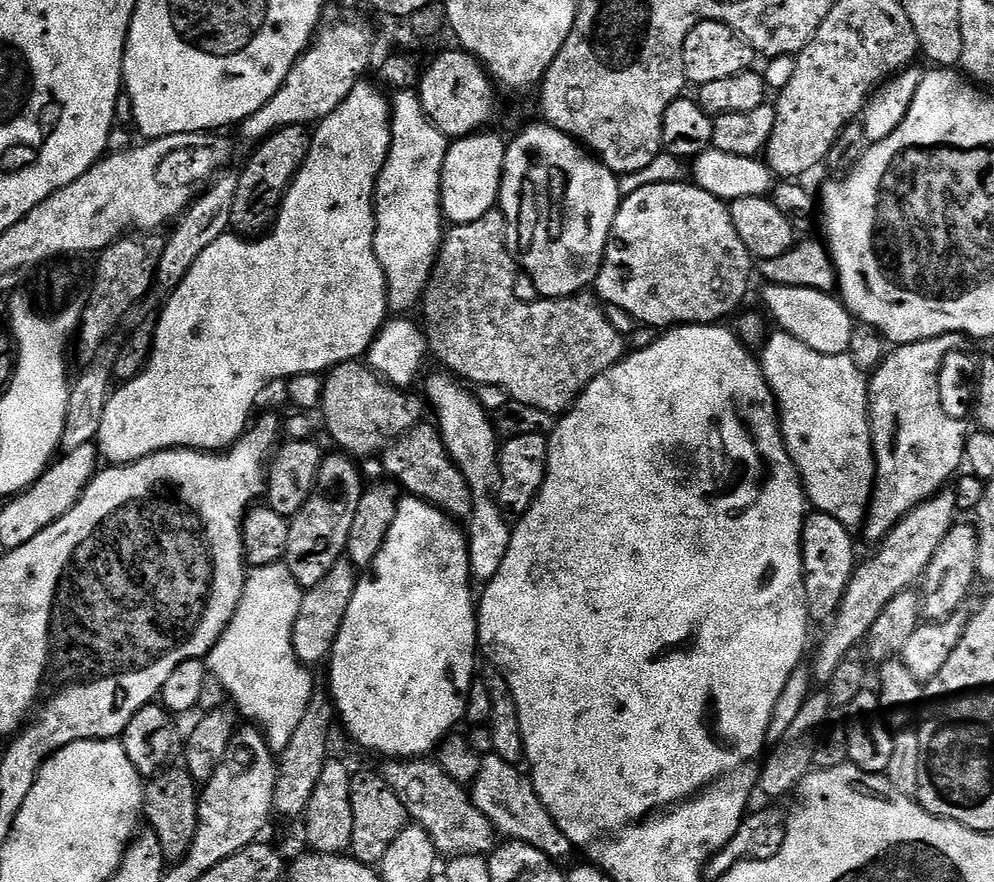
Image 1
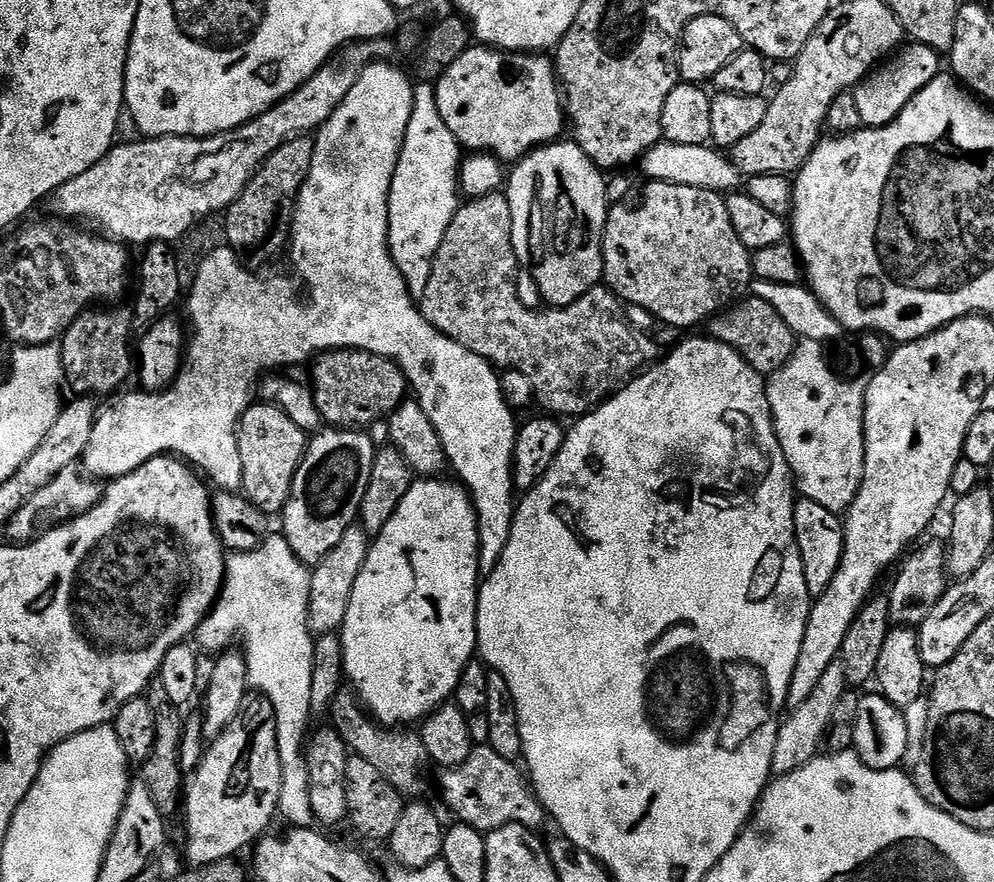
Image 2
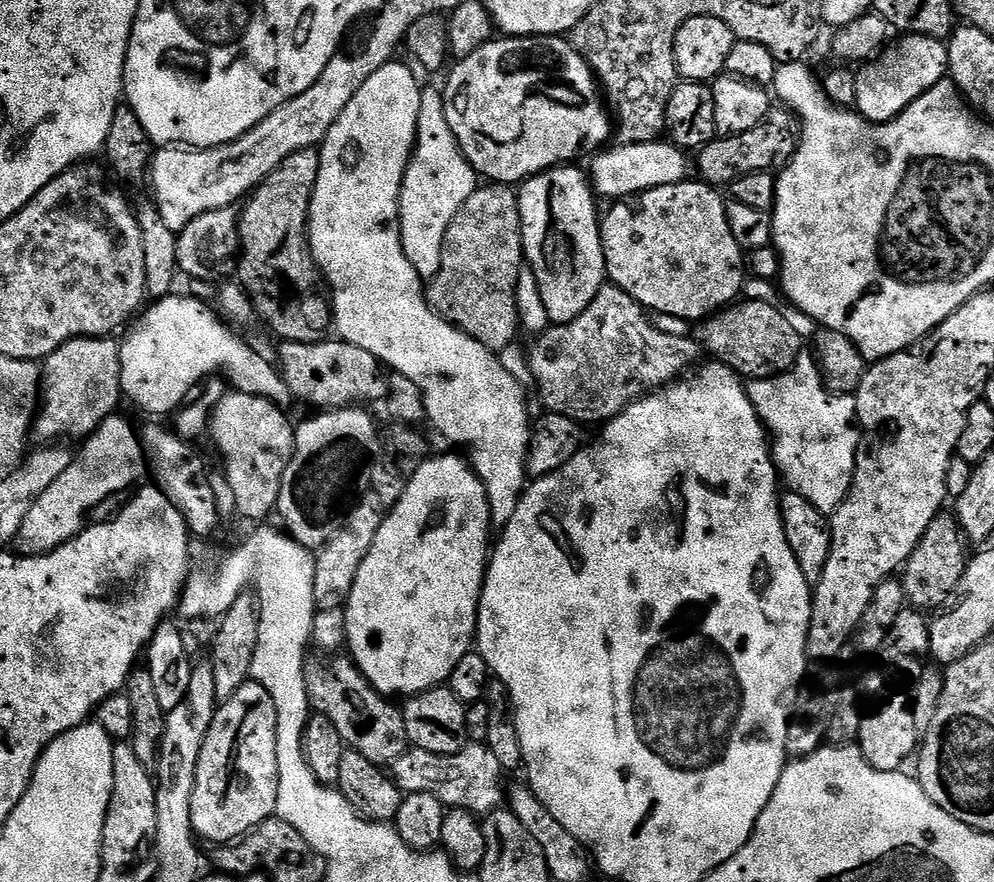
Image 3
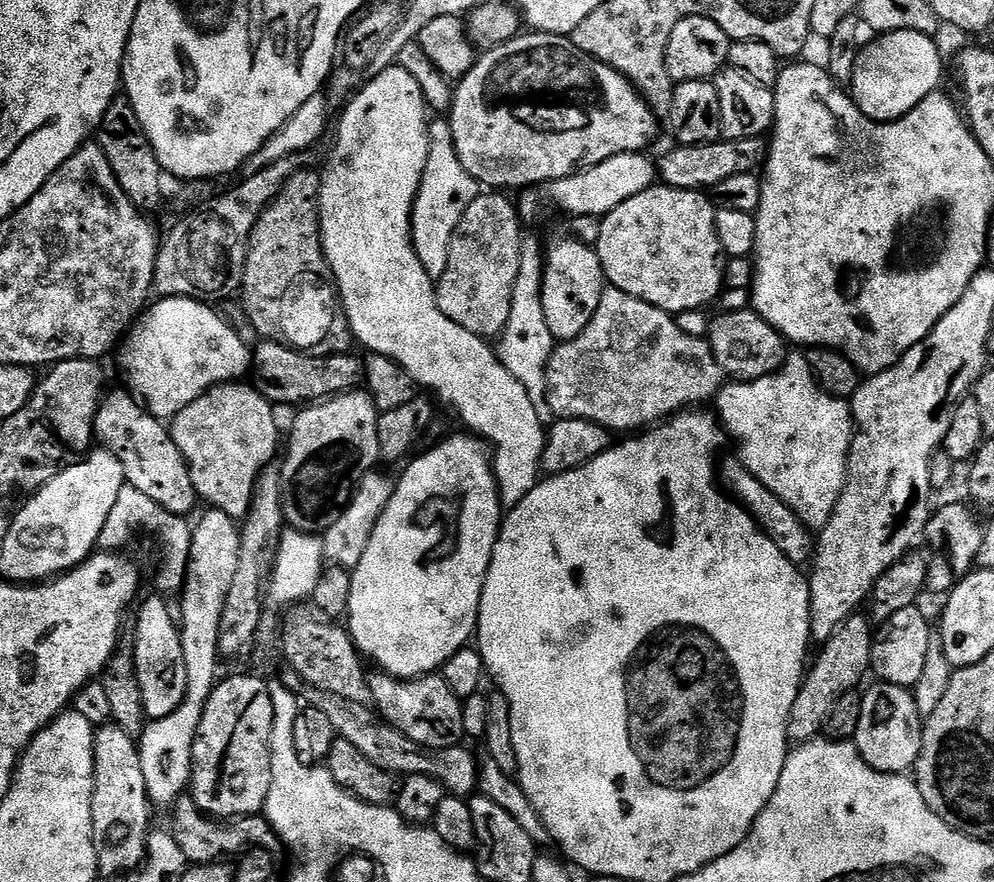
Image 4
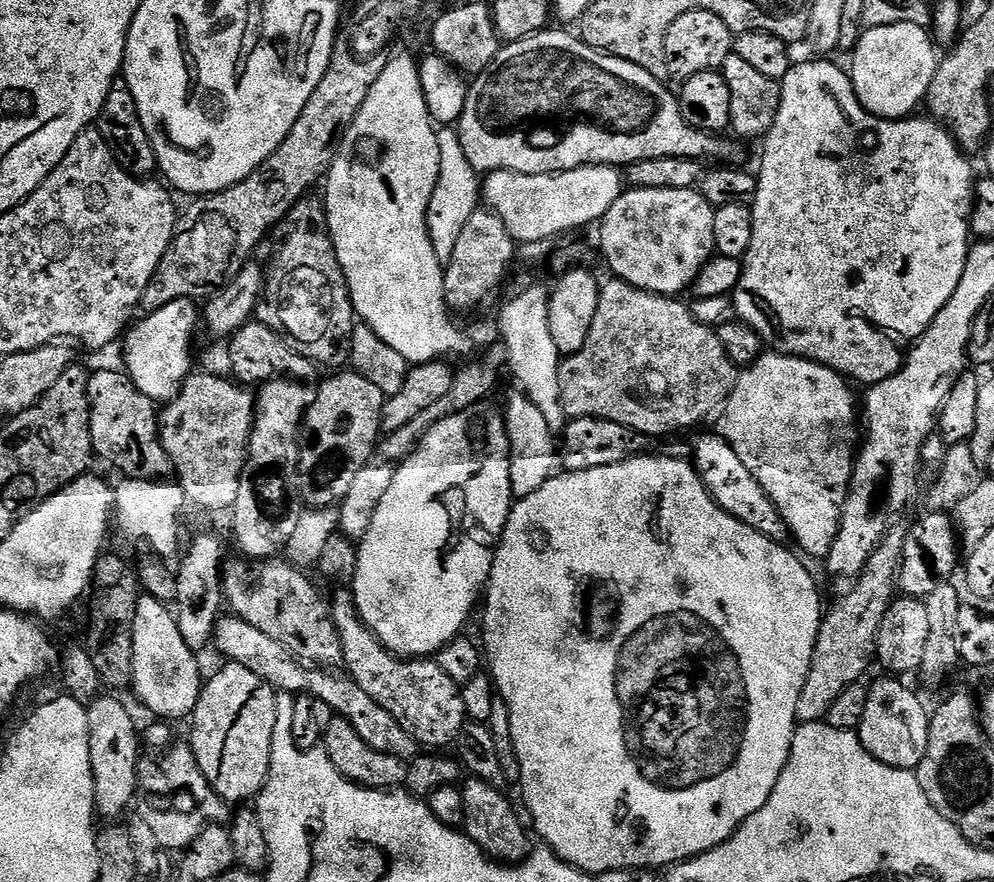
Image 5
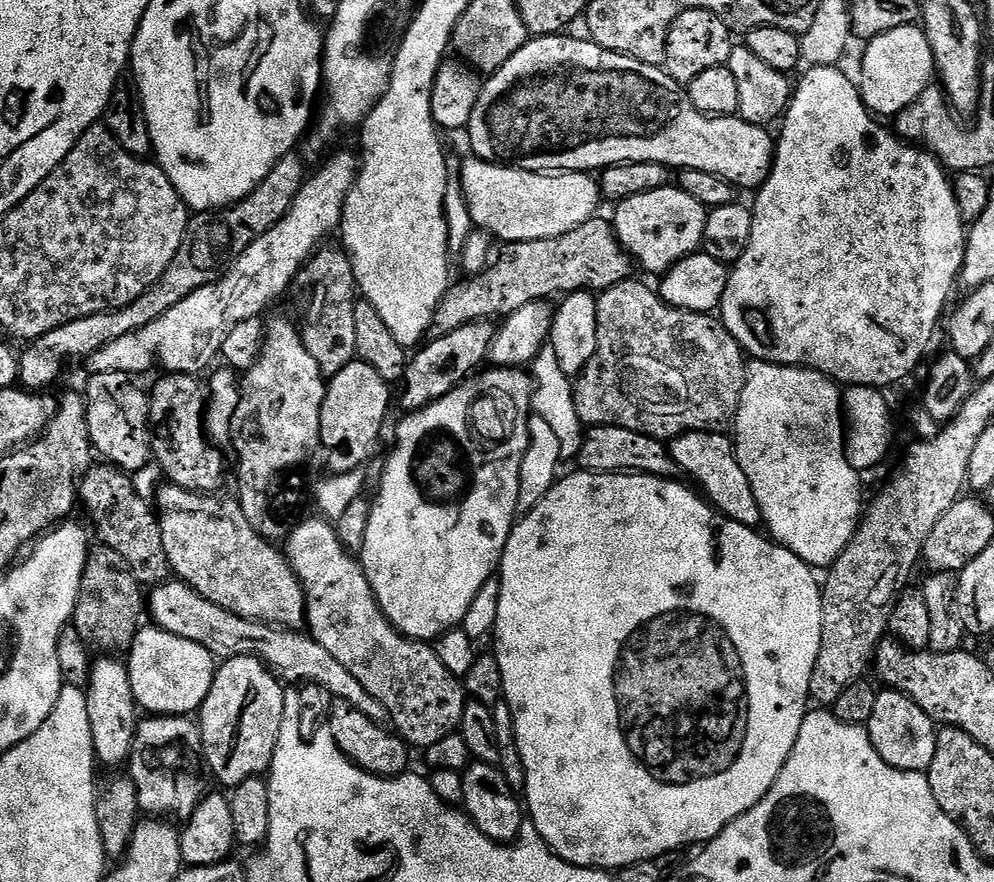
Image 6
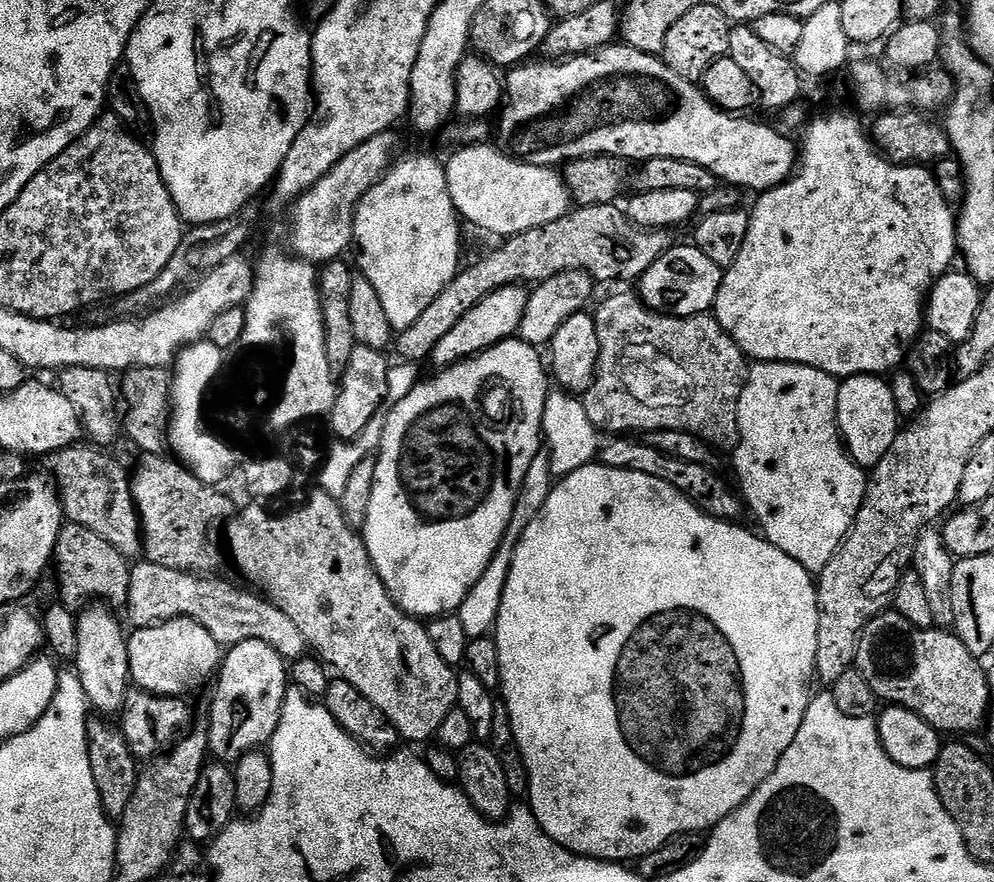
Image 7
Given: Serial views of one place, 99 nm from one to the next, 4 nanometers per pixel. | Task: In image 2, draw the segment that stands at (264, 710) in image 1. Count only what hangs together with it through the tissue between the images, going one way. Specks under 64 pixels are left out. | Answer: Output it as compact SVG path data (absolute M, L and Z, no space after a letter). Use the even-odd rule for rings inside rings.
M272 534L249 552L232 552L227 557L224 570L224 586L204 623L198 629L198 640L204 643L205 653L219 654L229 647L236 632L244 632L242 651L244 662L248 666L248 682L253 689L261 688L263 699L269 700L276 711L276 737L282 762L282 790L280 791L281 817L285 816L292 826L308 826L313 823L308 793L308 765L304 762L306 751L306 731L310 710L310 674L312 673L312 655L314 654L314 636L308 630L308 599L310 598L309 569L290 550L283 535Z

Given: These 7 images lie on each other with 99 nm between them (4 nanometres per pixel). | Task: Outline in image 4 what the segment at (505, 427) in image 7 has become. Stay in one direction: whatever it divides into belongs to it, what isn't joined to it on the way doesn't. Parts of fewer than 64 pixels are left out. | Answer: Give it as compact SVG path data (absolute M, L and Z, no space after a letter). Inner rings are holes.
M472 434L452 436L449 440L441 442L437 448L424 452L404 472L401 480L395 481L396 489L378 522L372 531L370 542L362 554L362 558L351 569L352 585L350 586L350 602L346 613L346 627L349 636L356 644L356 650L361 657L376 663L375 667L382 672L389 672L391 676L398 676L402 680L411 680L418 676L427 676L443 669L445 662L450 659L458 649L465 647L473 639L476 622L480 619L480 599L484 589L484 579L492 561L492 551L496 540L500 536L502 523L502 501L500 489L496 483L496 474L493 461L490 459L489 449L483 439Z

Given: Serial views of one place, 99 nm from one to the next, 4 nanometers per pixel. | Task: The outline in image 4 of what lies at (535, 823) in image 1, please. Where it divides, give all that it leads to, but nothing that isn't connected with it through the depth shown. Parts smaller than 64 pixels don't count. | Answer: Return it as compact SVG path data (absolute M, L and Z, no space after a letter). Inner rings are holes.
M311 686L305 687L303 690L305 698L309 700L307 703L330 718L337 737L351 742L353 746L358 746L358 750L362 750L362 754L366 754L366 758L370 758L370 762L374 762L374 766L382 766L382 770L400 778L430 776L444 785L451 795L461 798L471 797L477 791L478 760L476 756L472 757L471 750L464 748L465 746L422 748L410 738L406 738L406 734L402 734L390 724L385 724L371 707L350 704L338 694L323 692Z

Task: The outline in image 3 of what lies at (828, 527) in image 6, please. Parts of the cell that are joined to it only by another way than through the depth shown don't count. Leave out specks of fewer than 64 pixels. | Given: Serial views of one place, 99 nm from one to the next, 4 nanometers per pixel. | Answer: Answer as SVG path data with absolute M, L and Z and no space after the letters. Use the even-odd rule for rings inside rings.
M783 371L767 379L753 379L747 385L748 398L770 433L772 459L779 479L783 483L785 480L795 495L808 500L821 514L828 514L844 500L856 469L856 452L862 435L856 418L856 401L851 395L828 392L820 377L811 371L796 371Z

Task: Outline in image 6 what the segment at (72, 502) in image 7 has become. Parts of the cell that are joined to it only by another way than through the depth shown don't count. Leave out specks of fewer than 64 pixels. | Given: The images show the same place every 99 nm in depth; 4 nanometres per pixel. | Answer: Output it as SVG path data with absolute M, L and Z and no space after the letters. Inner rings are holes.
M106 462L99 464L92 465L84 473L81 477L78 490L78 498L81 505L83 506L84 504L91 520L95 524L92 528L95 537L96 534L98 536L96 537L97 541L121 555L136 580L143 587L153 588L158 584L164 583L164 581L171 577L172 571L169 566L165 547L162 546L162 536L157 513L153 510L151 503L138 494L134 486L133 477L129 473L124 473L119 468L115 468Z

